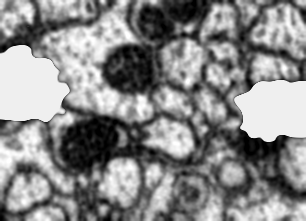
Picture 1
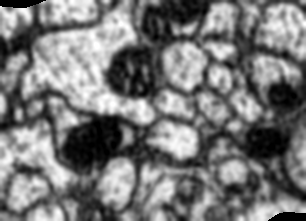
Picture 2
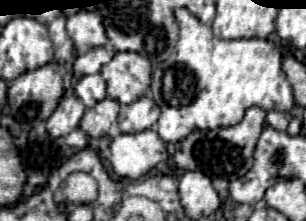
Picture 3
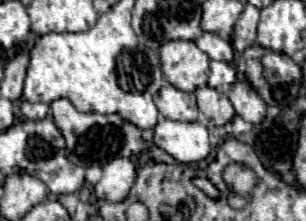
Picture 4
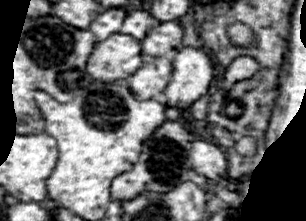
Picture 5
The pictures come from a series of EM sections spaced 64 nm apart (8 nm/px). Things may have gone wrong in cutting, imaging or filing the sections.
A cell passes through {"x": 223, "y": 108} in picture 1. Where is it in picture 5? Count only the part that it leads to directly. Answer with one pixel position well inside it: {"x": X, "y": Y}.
{"x": 163, "y": 36}

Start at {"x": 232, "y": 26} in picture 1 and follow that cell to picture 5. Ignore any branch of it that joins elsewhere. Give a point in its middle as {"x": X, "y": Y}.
{"x": 78, "y": 8}

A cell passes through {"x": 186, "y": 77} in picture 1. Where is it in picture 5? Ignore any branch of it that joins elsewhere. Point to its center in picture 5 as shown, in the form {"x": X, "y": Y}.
{"x": 112, "y": 58}

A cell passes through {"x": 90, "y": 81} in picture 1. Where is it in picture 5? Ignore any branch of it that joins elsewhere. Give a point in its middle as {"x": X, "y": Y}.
{"x": 101, "y": 137}

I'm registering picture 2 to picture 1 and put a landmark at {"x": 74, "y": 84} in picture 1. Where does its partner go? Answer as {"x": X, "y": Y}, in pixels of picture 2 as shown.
{"x": 75, "y": 85}

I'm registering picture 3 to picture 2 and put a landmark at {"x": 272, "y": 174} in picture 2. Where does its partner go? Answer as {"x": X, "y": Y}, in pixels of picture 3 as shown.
{"x": 42, "y": 187}

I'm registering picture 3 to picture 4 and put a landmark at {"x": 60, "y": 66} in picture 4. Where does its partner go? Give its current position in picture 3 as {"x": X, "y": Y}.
{"x": 251, "y": 73}

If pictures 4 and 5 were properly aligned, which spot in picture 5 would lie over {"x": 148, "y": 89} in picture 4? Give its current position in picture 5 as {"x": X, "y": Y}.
{"x": 126, "y": 102}

